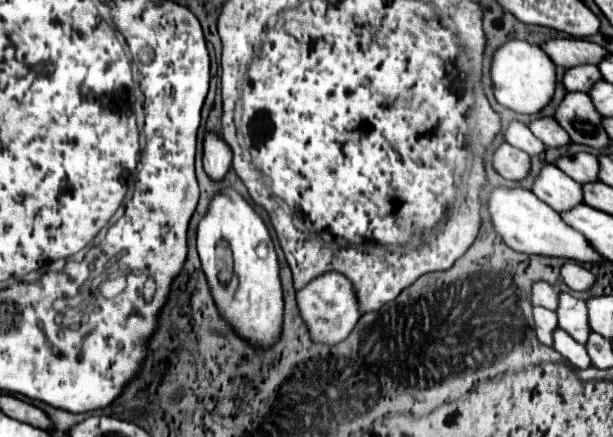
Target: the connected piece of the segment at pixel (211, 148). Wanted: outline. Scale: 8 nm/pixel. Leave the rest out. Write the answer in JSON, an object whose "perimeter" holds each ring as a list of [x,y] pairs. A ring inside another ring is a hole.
{"perimeter":[[[206,133],[204,139],[204,171],[212,181],[222,181],[232,165],[230,147],[214,133]]]}

